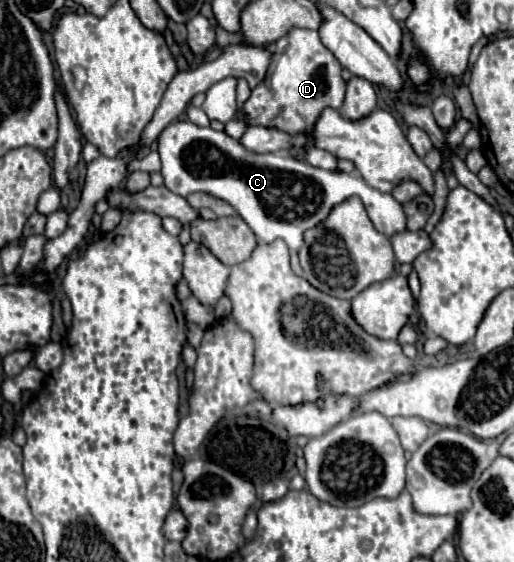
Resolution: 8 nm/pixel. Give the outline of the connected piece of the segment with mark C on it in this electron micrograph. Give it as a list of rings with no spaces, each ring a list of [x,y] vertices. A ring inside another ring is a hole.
[[[176,120],[162,130],[158,136],[158,154],[166,188],[176,194],[206,192],[230,202],[260,242],[282,238],[288,248],[298,250],[304,242],[302,234],[322,222],[336,204],[350,196],[362,198],[372,224],[384,236],[390,238],[406,230],[402,204],[392,194],[370,188],[360,176],[314,168],[288,154],[254,154],[224,132],[196,126],[190,120]]]

